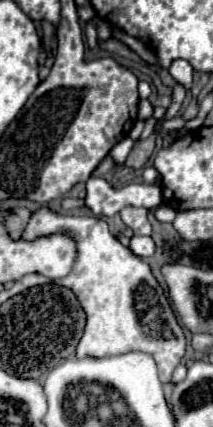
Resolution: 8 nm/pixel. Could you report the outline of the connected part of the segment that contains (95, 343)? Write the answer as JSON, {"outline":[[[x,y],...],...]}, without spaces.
{"outline":[[[43,213],[41,221],[31,223],[33,225],[29,225],[29,229],[23,233],[23,239],[27,241],[53,233],[69,235],[75,241],[77,257],[73,269],[67,277],[57,279],[55,283],[69,287],[77,295],[87,315],[85,331],[77,345],[77,357],[109,357],[127,351],[145,351],[155,359],[159,379],[163,383],[171,381],[171,373],[185,355],[185,335],[149,265],[129,247],[125,247],[109,231],[109,225],[95,215],[45,217]]]}

